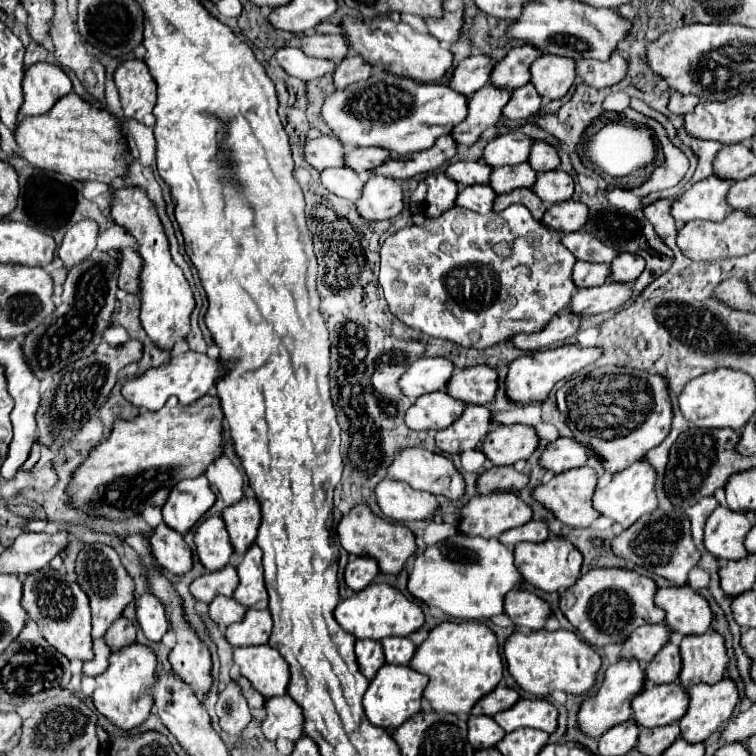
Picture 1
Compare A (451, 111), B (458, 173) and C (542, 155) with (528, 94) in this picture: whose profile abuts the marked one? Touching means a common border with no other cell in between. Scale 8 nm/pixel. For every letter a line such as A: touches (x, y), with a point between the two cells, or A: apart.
A: apart
B: apart
C: apart

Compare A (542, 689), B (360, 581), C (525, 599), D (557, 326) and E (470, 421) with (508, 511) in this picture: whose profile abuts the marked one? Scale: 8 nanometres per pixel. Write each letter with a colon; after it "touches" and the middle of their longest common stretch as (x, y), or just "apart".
A: apart
B: apart
C: apart
D: apart
E: apart

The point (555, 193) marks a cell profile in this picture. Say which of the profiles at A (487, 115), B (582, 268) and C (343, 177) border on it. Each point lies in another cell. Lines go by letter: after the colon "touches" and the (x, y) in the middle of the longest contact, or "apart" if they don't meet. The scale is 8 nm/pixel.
A: apart
B: apart
C: apart

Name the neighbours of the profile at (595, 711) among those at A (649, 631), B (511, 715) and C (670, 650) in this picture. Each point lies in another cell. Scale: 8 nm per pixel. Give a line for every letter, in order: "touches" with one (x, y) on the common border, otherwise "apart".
A: touches (632, 659)
B: apart
C: touches (644, 673)

